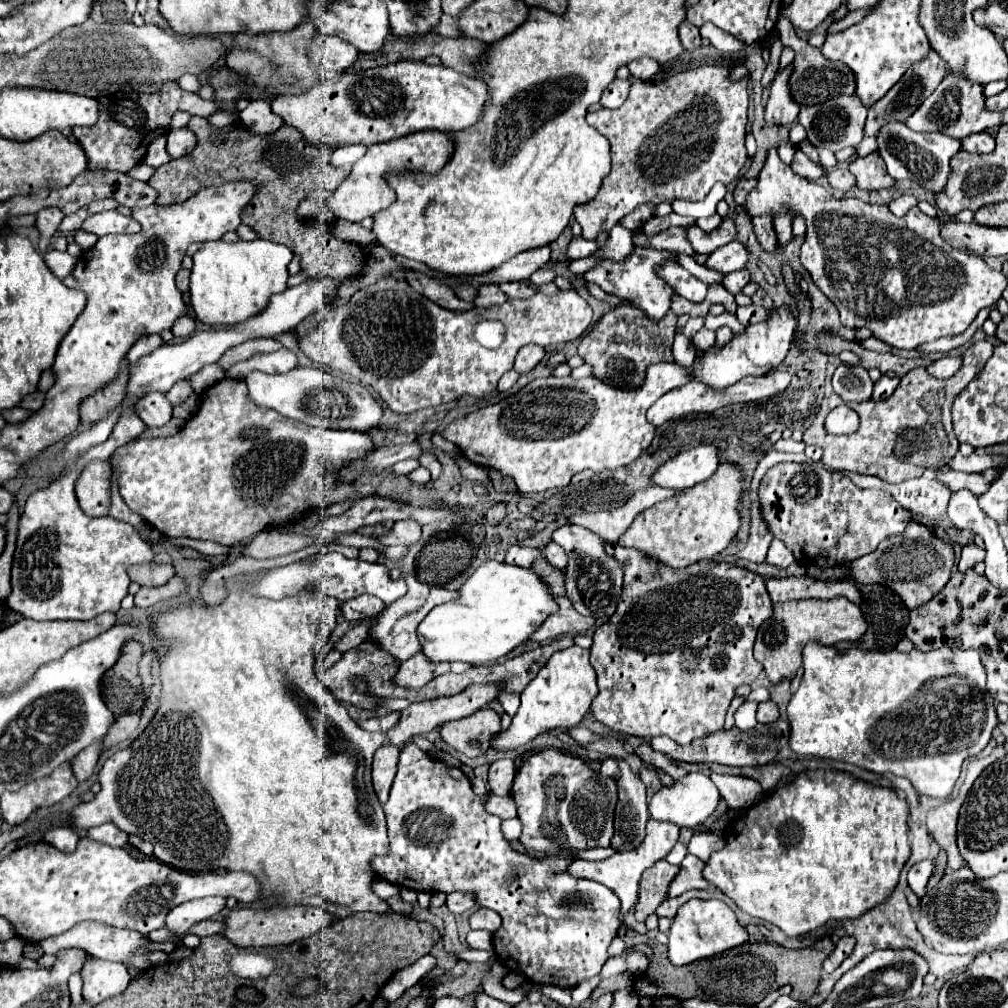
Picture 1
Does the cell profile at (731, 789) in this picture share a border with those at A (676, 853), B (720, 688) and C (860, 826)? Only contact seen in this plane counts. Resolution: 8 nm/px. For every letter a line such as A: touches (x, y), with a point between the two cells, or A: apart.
A: apart
B: apart
C: touches (755, 802)

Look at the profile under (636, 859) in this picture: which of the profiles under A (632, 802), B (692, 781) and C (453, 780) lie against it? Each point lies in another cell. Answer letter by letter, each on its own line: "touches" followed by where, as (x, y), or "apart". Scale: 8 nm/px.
A: touches (640, 843)
B: touches (665, 821)
C: touches (597, 882)

